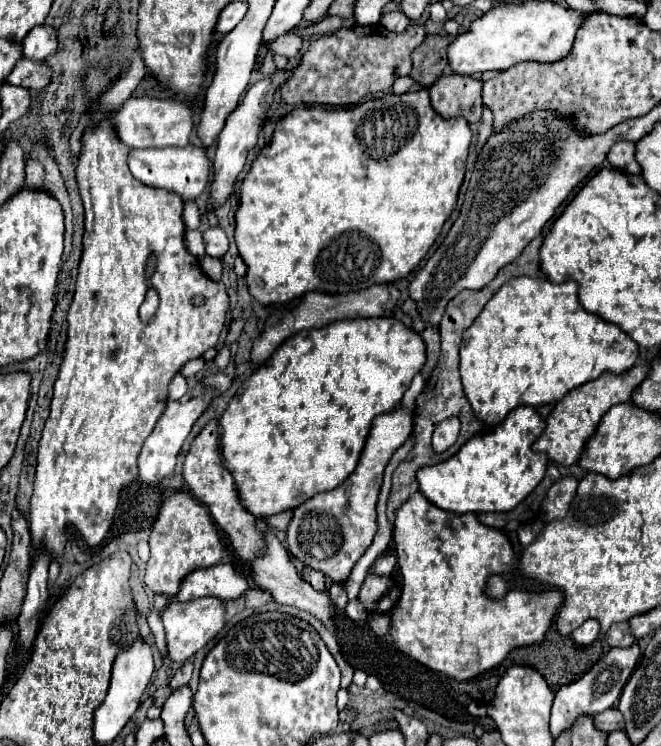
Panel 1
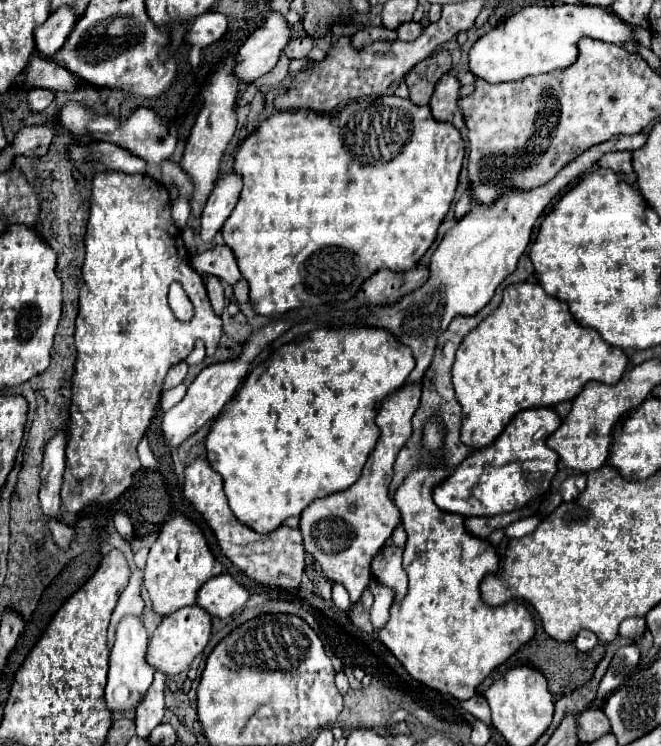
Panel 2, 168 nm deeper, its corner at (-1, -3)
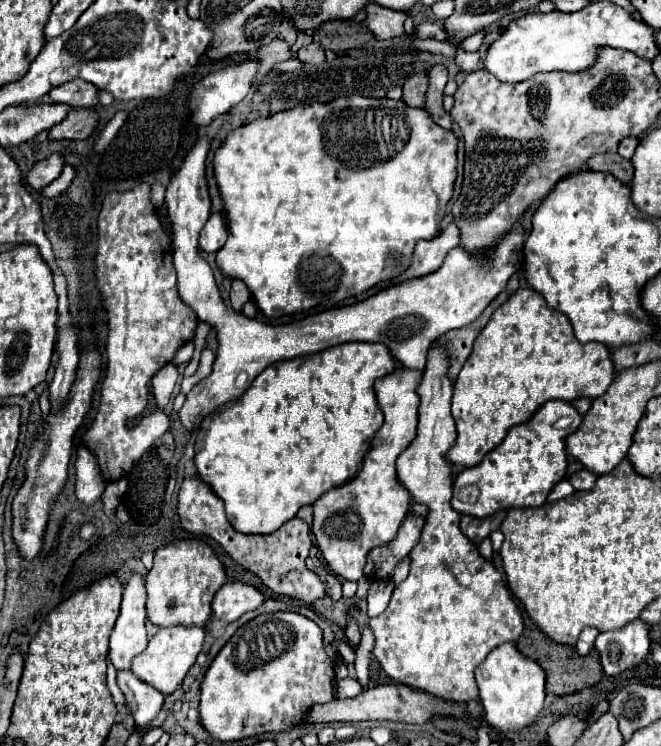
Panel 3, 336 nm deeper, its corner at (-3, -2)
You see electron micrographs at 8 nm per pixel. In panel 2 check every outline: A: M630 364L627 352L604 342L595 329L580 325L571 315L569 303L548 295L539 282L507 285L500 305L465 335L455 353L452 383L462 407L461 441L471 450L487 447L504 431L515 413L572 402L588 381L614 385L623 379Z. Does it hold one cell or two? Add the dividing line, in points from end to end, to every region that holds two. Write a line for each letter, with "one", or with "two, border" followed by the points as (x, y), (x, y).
A: one

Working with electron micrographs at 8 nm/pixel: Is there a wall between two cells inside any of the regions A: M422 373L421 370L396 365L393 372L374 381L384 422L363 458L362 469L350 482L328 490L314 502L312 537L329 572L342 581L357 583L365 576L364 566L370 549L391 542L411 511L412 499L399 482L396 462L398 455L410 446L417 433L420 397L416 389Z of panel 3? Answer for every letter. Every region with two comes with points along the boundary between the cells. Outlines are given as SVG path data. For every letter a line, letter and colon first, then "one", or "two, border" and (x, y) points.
A: one

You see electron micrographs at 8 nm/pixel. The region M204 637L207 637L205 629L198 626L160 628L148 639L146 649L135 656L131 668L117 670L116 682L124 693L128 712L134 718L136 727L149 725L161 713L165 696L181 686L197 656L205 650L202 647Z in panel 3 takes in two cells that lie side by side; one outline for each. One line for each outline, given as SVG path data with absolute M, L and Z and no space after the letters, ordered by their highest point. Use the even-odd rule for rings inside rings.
M198 626L160 628L148 639L146 649L135 656L129 670L138 677L138 680L146 682L164 694L164 697L168 696L181 686L182 680L196 662L197 656L205 650L205 647L202 647L204 637L207 637L205 629Z
M129 669L117 670L116 682L124 693L128 712L134 718L136 727L144 727L152 723L158 713L163 710L164 694L158 692Z

